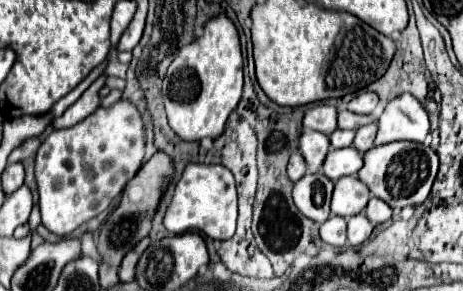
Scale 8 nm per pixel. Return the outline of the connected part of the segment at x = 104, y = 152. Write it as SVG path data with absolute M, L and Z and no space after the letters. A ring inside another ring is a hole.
M127 99L111 107L97 107L91 115L67 129L53 129L35 155L35 183L41 223L55 235L71 235L91 217L103 213L139 171L145 155L145 123Z

